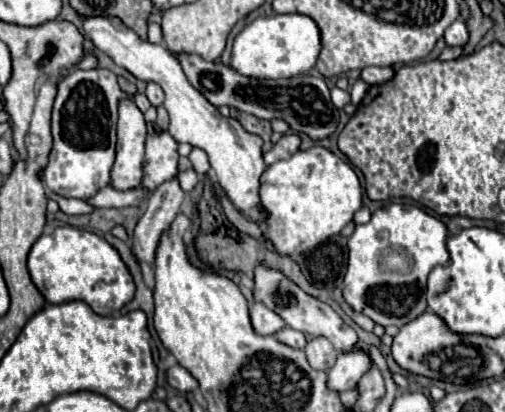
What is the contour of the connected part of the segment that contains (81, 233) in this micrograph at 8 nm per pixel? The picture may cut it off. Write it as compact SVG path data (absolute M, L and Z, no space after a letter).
M59 226L41 234L31 246L27 268L33 284L49 304L83 300L95 314L109 316L119 312L135 294L131 274L121 262L117 250L101 236L87 230L77 230L73 226Z

